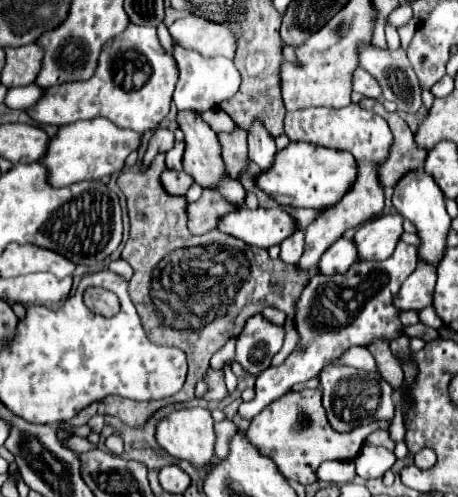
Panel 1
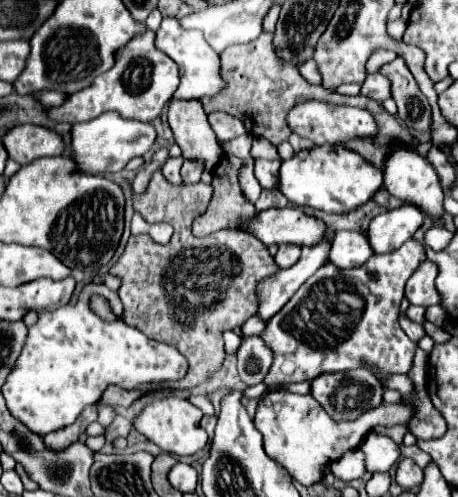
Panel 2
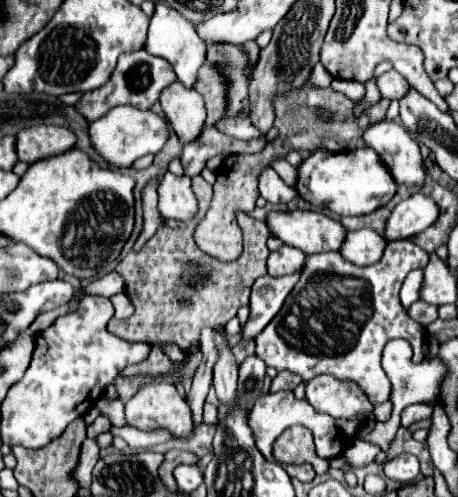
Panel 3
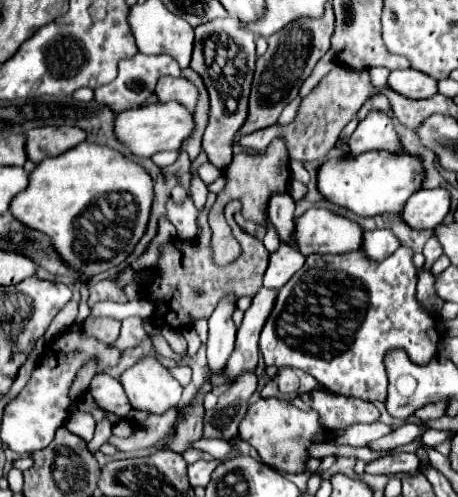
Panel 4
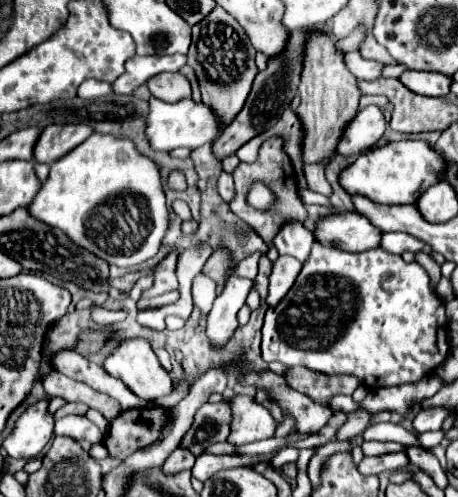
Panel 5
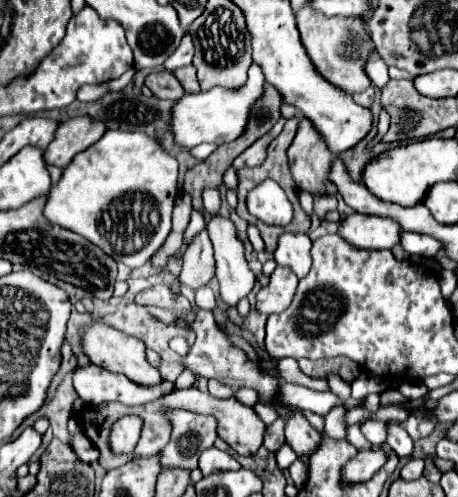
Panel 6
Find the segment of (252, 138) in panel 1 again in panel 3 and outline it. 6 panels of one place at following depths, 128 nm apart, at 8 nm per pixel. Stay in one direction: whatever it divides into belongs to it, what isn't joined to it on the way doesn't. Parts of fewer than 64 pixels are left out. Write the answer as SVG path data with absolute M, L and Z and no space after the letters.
M264 170L260 174L260 196L266 200L266 202L272 202L272 204L278 204L278 202L290 202L298 196L298 192L294 188L288 188L284 184L284 180L272 170Z

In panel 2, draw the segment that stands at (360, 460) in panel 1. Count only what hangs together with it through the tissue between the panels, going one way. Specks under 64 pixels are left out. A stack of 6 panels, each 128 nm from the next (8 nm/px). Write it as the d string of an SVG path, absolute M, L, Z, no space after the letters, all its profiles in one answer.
M378 432L368 434L368 438L360 444L360 448L366 454L368 472L388 472L388 468L396 464L400 458L398 444L386 434L378 434Z

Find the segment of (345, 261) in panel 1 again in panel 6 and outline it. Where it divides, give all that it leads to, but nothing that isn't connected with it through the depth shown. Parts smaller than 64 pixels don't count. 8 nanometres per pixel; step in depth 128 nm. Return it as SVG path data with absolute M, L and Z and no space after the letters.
M402 232L402 246L408 254L422 258L434 258L442 248L442 244L436 238L416 232Z

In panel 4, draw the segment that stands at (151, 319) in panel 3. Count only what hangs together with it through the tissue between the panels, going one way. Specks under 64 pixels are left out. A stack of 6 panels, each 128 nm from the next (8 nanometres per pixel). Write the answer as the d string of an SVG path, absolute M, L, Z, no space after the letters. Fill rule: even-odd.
M239 200L229 202L224 215L234 237L241 245L242 252L232 264L218 266L210 258L210 226L202 226L202 236L194 240L174 240L172 244L162 248L162 258L158 266L158 274L150 284L146 284L146 300L150 300L156 306L156 322L158 324L170 324L174 328L190 326L198 318L208 318L212 310L216 308L218 300L228 292L234 292L238 298L242 296L254 296L262 288L262 276L268 268L268 250L260 240L246 234L235 222L234 215L242 208ZM86 318L84 324L84 334L92 336L100 342L114 342L120 334L120 322L116 320L96 320L96 318Z

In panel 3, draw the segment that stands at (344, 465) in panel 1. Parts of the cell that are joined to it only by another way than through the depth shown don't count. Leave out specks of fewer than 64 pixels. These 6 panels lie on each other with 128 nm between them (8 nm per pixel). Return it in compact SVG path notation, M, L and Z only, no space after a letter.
M356 438L350 444L350 450L344 450L344 456L346 456L346 460L354 468L362 468L362 466L370 464L378 452L380 452L380 446L378 444L372 444L372 442L366 442L366 440Z

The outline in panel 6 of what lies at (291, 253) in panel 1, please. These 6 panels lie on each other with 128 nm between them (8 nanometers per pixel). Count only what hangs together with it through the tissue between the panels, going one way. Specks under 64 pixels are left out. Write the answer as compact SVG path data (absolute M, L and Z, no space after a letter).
M276 266L276 270L270 274L268 286L260 288L260 292L256 294L256 310L266 316L284 312L284 308L288 308L292 296L296 294L296 284L298 278L292 276L290 268Z

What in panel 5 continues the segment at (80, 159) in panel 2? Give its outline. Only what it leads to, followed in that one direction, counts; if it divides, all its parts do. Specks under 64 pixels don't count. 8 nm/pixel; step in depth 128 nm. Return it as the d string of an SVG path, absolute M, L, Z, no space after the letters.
M151 96L148 102L150 114L148 114L146 138L150 140L150 146L154 150L170 152L180 146L194 150L194 148L218 138L218 134L224 132L224 128L226 128L226 124L216 118L212 108L208 108L204 102L194 102L192 98L184 98L180 102L168 104L168 102L162 102L162 100Z

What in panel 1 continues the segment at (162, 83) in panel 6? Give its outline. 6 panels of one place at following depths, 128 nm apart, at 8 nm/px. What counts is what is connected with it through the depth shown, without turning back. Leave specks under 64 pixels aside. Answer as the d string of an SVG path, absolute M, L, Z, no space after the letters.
M178 112L176 120L178 120L178 128L184 132L184 144L186 144L184 170L204 188L218 188L228 202L232 202L240 208L244 204L246 192L238 180L232 180L226 176L224 162L220 156L220 142L218 142L216 132L212 132L212 128L208 128L208 124L202 120L202 116L198 112Z

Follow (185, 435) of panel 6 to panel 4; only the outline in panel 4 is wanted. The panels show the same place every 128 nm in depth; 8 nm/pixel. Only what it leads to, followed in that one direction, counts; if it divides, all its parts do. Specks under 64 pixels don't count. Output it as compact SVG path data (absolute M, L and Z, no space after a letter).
M246 372L218 398L218 404L204 412L204 438L228 440L238 432L238 424L246 414L248 402L256 392L256 374Z

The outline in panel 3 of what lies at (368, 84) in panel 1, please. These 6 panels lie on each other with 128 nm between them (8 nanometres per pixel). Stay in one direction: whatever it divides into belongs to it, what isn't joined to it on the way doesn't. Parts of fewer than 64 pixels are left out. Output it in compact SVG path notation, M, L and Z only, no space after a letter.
M390 70L380 78L376 78L376 84L378 84L378 90L382 92L382 98L388 98L388 100L400 100L410 90L408 80L400 76L396 70Z

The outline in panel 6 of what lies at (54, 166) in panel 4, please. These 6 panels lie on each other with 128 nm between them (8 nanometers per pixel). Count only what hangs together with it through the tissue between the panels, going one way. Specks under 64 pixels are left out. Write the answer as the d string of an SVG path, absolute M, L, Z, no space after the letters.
M108 130L102 140L92 144L92 148L74 156L74 160L64 168L64 174L48 194L44 216L48 222L68 228L92 244L100 246L116 262L124 262L130 268L146 264L164 244L172 228L172 206L178 196L178 160L160 148L156 138L148 138L142 132L122 132Z

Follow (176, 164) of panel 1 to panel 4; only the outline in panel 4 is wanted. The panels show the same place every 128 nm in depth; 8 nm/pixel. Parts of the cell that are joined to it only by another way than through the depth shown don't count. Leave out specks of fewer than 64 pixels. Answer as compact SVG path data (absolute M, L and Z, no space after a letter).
M186 197L181 204L174 204L168 200L168 220L177 230L177 238L180 240L192 240L197 234L198 210L191 197Z

